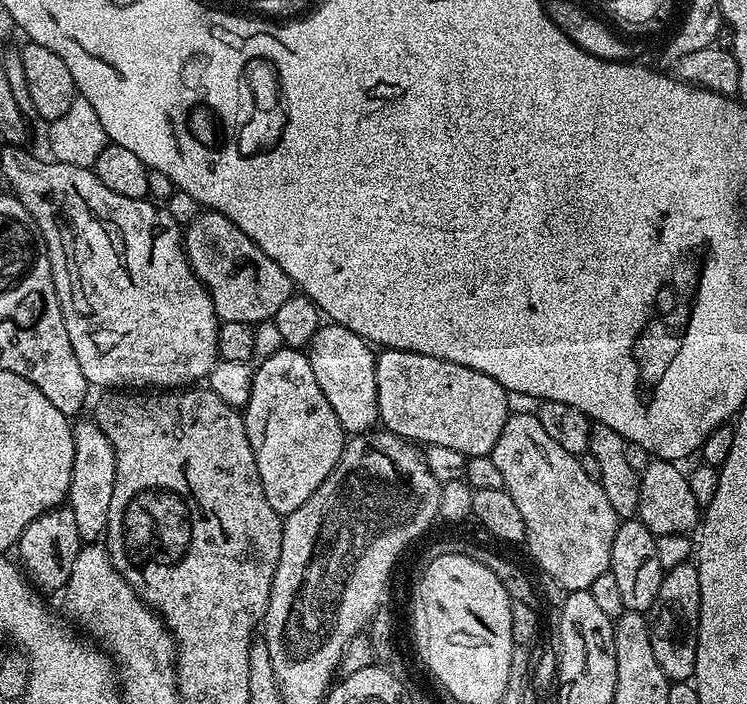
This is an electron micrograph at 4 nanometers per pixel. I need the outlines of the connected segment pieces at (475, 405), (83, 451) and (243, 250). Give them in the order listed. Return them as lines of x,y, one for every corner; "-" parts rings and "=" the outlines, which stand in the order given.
385,348
376,357
376,377
379,423
420,446
450,446
465,458
487,456
510,415
508,391
490,374
458,366
458,362
=
94,422
72,424
74,438
74,470
70,474
70,490
67,507
74,510
74,522
78,522
78,534
83,543
95,543
107,533
110,498
114,495
116,481
116,451
110,446
110,438
=
202,210
182,232
184,252
192,273
204,284
214,302
216,318
221,322
246,322
257,326
275,321
278,309
294,294
289,276
270,258
262,254
230,218
211,210

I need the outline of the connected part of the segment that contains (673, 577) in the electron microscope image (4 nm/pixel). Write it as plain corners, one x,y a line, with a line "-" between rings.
695,563
674,566
665,571
662,586
658,586
658,598
646,613
650,630
650,646
662,674
670,682
688,682
696,675
696,647
698,646
698,622
700,621
700,587

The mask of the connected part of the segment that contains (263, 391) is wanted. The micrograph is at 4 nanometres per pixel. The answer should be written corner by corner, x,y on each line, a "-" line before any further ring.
280,348
265,360
255,365
252,374
252,389
248,399
248,407
243,409
246,434
250,438
250,446
254,450
254,462
258,462
258,474
262,478
262,490
266,502
281,518
289,516
334,470
344,453
346,433
338,422
338,414
334,414
330,402
326,402
326,394
322,394
318,381
314,379
314,370
310,370
307,351
298,348

